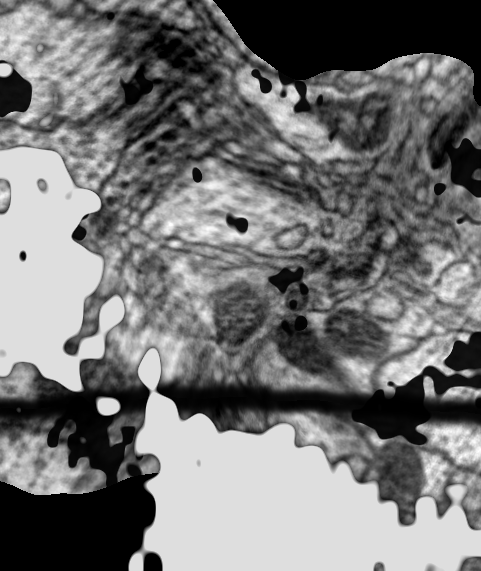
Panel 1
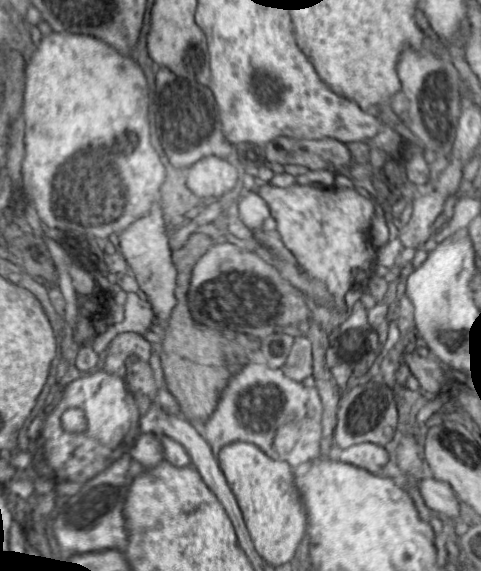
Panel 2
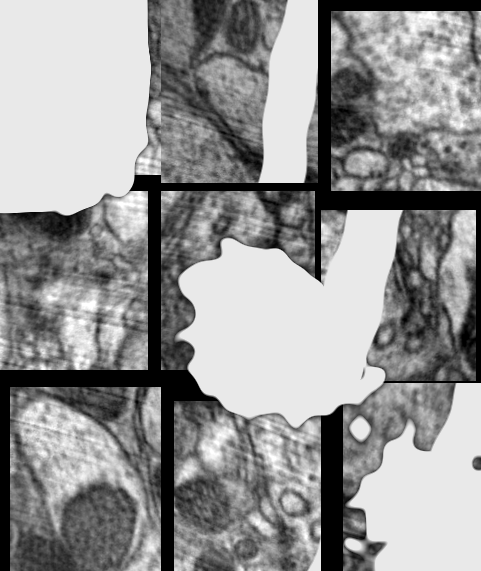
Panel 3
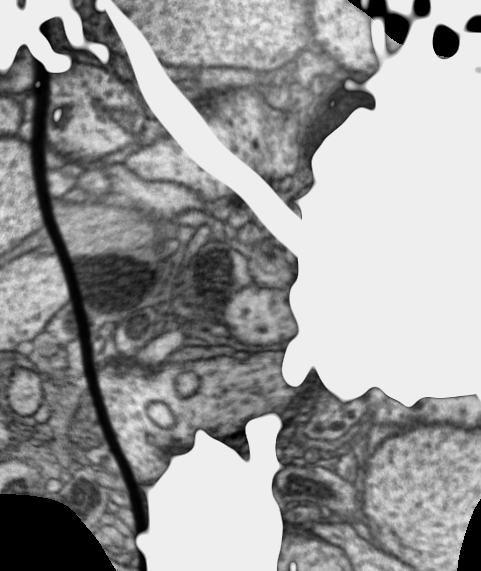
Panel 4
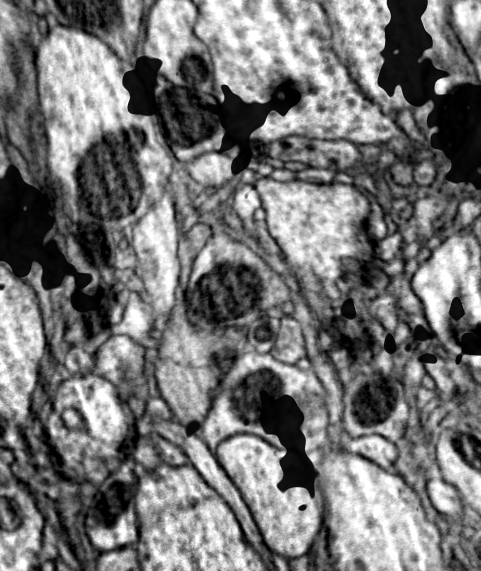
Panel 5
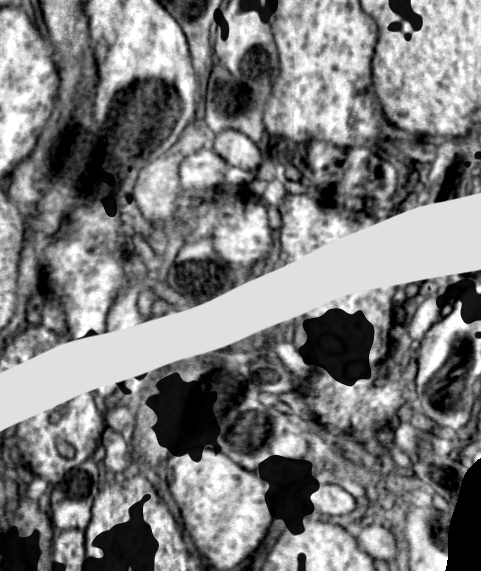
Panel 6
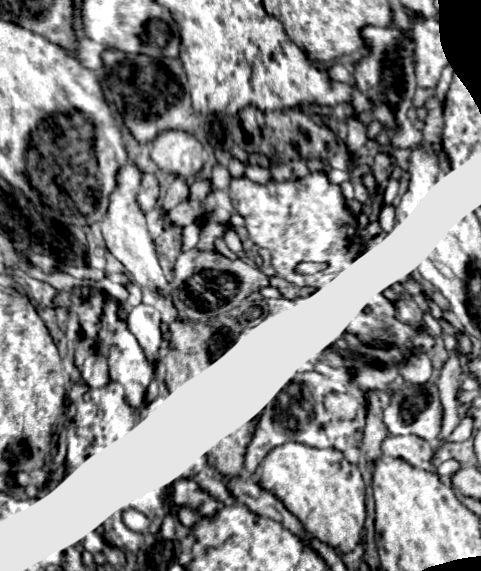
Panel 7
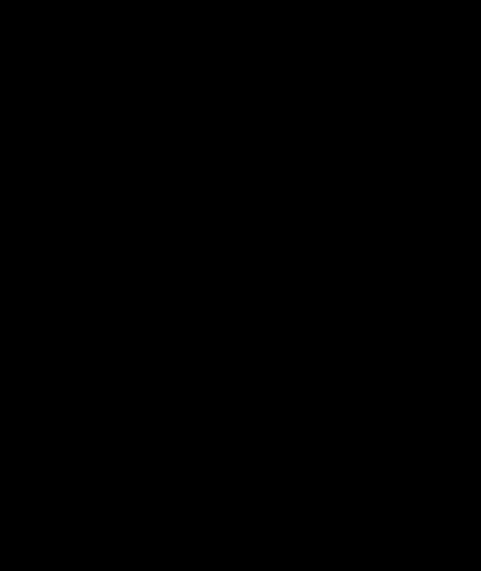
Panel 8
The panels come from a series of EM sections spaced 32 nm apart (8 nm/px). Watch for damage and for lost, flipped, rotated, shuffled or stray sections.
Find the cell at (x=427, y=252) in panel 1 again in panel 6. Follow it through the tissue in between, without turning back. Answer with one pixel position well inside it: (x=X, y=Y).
(x=352, y=486)

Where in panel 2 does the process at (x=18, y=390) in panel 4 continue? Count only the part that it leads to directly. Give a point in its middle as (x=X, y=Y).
(x=372, y=457)

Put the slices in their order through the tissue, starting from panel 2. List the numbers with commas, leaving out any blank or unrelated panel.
2, 5, 7, 1, 3, 6, 4

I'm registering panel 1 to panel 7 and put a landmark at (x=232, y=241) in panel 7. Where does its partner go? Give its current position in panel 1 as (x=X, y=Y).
(x=198, y=260)

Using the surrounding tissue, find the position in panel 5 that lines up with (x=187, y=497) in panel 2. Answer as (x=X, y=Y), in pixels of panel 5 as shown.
(x=185, y=493)

